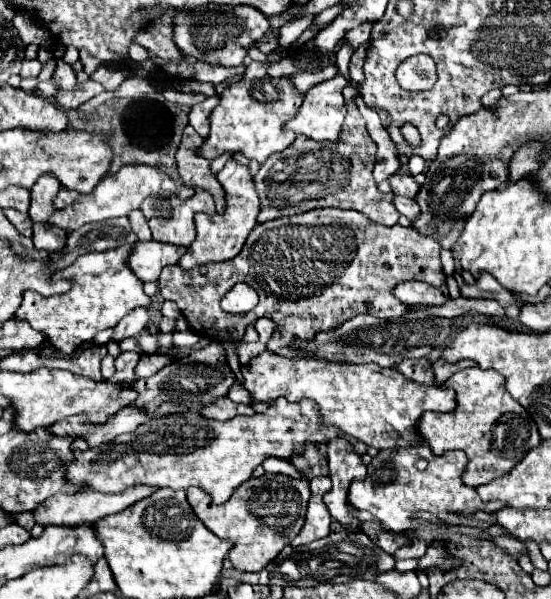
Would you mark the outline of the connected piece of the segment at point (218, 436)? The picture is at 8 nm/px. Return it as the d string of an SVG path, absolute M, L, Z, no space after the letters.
M277 398L271 406L253 416L235 416L225 422L205 420L203 416L173 414L165 418L151 418L147 424L139 426L131 434L123 434L113 442L101 444L95 450L75 452L75 462L67 466L67 480L73 484L85 484L97 492L115 494L123 492L127 486L137 484L165 484L173 490L187 490L189 486L199 486L211 494L215 504L223 504L231 498L233 490L251 478L253 470L267 458L291 460L293 454L301 454L305 444L327 444L333 438L345 438L357 454L367 452L367 444L337 432L321 424L321 414L313 400L287 402Z

